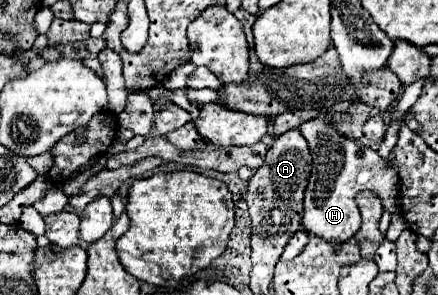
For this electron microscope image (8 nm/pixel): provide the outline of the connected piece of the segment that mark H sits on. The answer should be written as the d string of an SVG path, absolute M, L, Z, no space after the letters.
M320 113L318 119L312 119L312 121L306 121L306 125L300 125L300 133L310 145L312 167L314 167L306 185L304 213L300 219L300 225L306 233L320 237L332 243L334 247L340 247L350 237L354 237L362 225L360 211L356 207L354 197L358 191L364 191L364 189L378 193L388 213L400 211L398 209L400 181L398 181L396 169L388 167L386 161L376 151L362 147L360 141L352 141L336 133L328 113Z

